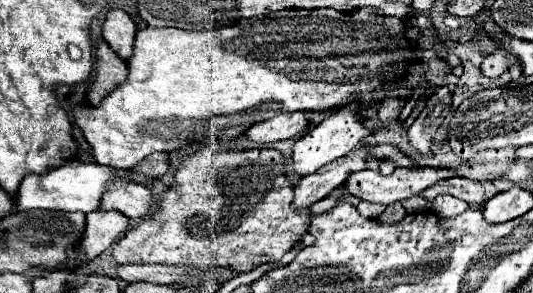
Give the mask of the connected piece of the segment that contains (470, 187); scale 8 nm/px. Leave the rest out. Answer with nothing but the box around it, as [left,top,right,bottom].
[422,177,498,207]

